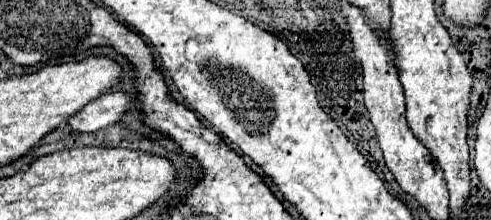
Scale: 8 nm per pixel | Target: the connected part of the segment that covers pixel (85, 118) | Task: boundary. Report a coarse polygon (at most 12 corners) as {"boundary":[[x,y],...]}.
{"boundary":[[125,91],[103,93],[67,125],[93,133],[129,113]]}

